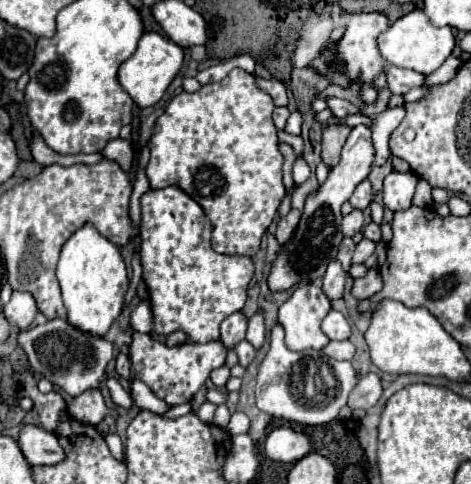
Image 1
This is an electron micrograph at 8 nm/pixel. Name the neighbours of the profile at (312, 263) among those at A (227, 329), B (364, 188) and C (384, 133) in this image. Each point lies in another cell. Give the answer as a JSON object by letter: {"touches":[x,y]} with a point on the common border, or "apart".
{"A":"apart","B":{"touches":[356,187]},"C":{"touches":[372,143]}}

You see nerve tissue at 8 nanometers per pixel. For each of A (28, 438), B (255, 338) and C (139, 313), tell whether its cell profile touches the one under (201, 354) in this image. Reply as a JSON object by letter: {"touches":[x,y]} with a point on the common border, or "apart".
{"A":"apart","B":"apart","C":{"touches":[140,333]}}

